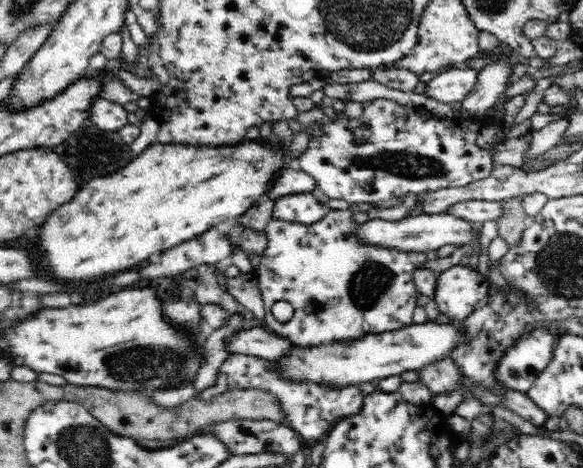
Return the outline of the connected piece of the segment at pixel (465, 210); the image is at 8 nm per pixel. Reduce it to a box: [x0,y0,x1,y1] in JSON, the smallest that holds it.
[448,200,505,224]

